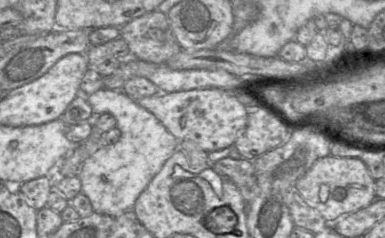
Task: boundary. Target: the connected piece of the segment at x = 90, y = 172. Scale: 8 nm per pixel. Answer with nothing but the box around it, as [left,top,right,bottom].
[78,89,179,218]

